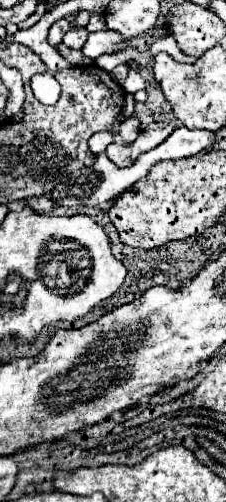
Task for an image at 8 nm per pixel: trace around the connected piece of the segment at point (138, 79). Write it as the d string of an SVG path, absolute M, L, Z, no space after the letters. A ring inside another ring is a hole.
M129 67L128 77L126 78L125 82L123 83L122 87L124 90L128 90L131 94L139 91L144 79L140 75L139 71L135 68Z

